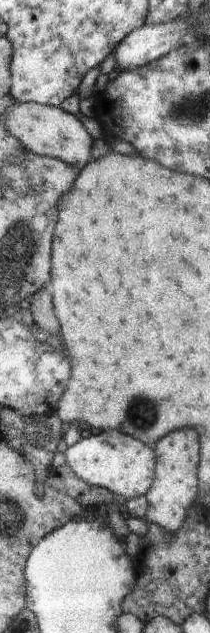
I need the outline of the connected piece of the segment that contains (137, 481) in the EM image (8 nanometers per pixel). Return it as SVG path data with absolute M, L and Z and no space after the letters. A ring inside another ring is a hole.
M103 431L80 439L65 451L66 464L88 485L108 489L123 498L145 496L151 489L154 477L154 451L124 433Z

